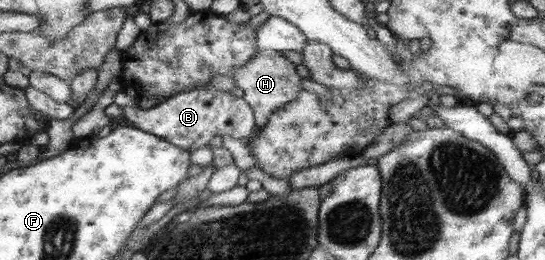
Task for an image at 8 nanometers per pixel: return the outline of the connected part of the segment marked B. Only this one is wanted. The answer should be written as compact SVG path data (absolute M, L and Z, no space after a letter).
M212 86L174 94L148 109L138 107L138 99L133 96L131 90L120 90L112 99L113 103L122 108L123 116L130 127L153 133L177 145L177 148L190 151L207 146L207 143L216 136L221 139L231 137L239 140L256 132L255 113L252 107L242 97L217 90Z

